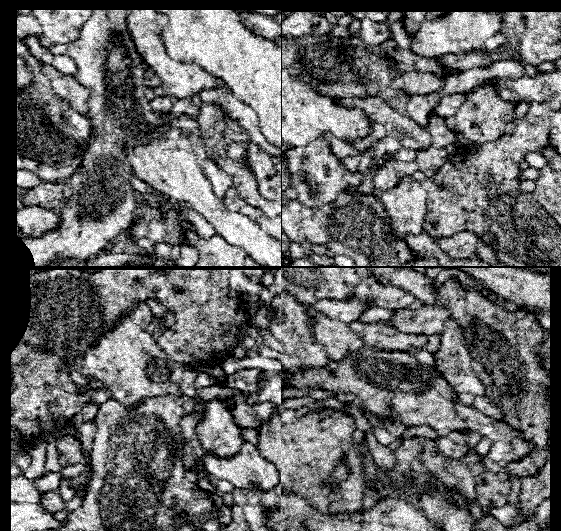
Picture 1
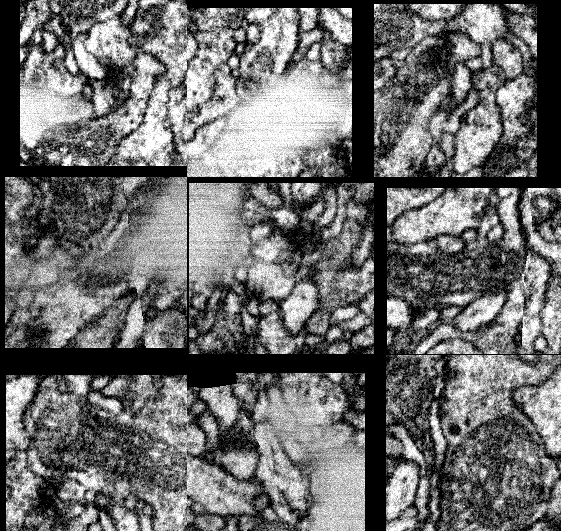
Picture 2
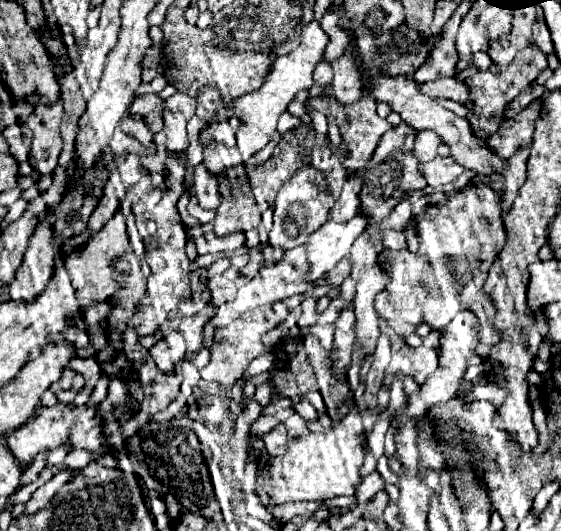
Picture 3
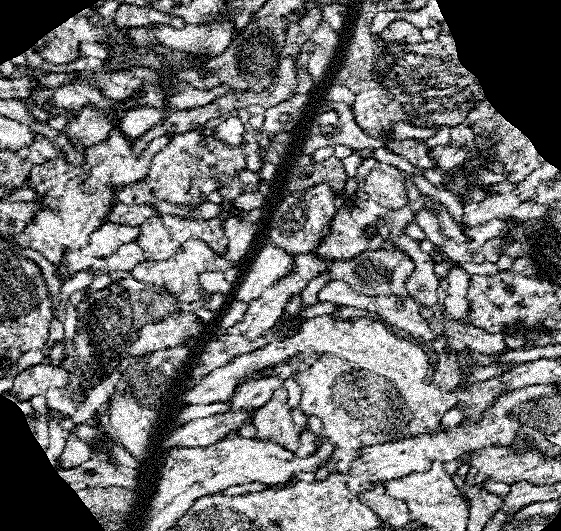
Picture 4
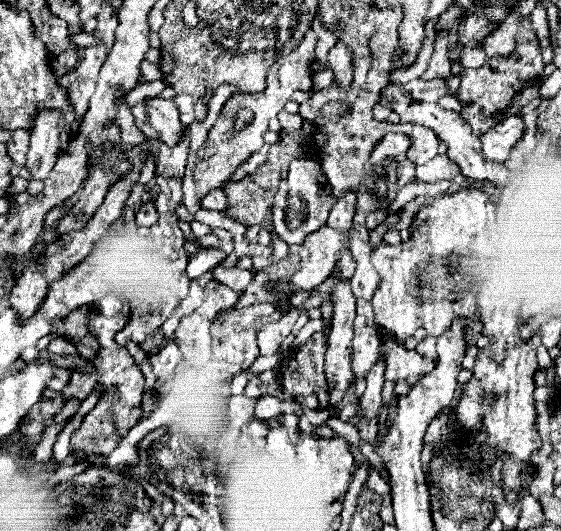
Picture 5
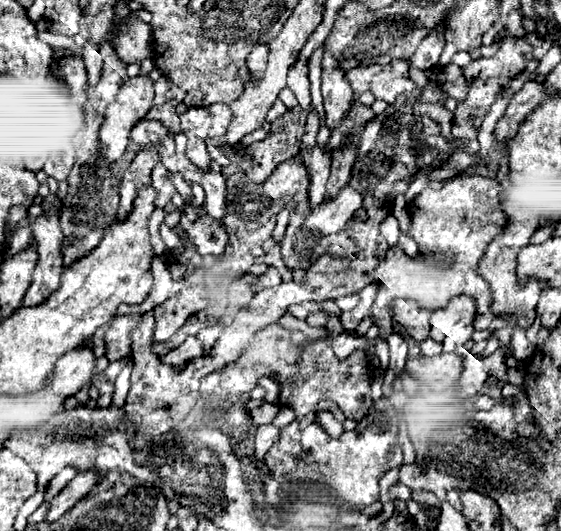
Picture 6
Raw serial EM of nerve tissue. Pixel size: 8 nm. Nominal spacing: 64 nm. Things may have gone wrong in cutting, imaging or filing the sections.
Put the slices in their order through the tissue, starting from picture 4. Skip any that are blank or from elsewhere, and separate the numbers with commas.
4, 5, 3, 6, 1, 2

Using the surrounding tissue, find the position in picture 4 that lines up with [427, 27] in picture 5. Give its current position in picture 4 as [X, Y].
[521, 215]

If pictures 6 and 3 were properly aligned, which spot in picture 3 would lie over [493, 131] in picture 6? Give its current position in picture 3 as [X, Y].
[506, 143]

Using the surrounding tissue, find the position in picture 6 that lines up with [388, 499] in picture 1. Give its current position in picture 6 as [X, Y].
[511, 161]

